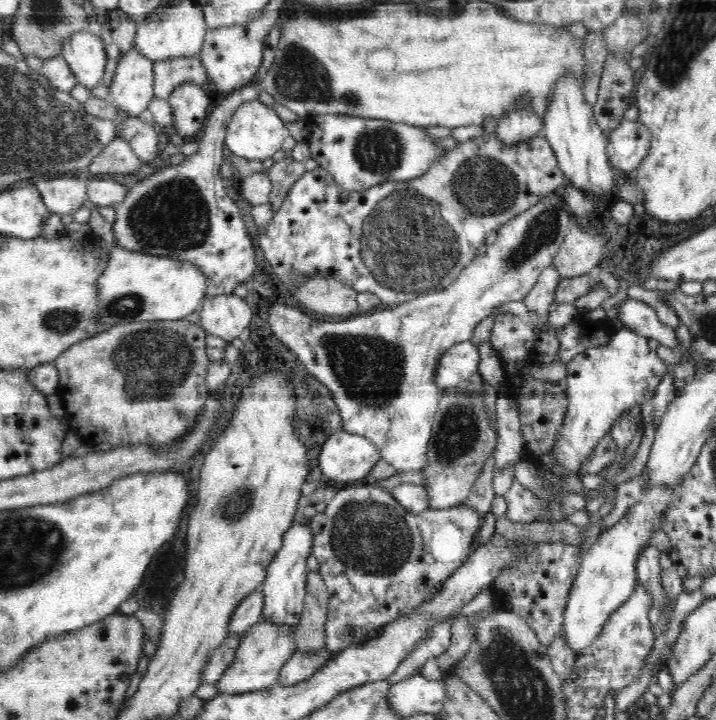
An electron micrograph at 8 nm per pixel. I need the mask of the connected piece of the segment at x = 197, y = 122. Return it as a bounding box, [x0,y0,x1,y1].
[167,82,210,141]

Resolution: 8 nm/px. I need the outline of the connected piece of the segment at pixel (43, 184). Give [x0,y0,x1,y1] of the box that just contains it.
[34,176,87,214]

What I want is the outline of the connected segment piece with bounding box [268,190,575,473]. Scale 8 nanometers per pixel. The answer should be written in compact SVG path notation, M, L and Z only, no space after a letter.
M558 190L548 193L540 202L534 204L532 208L517 214L513 219L510 219L506 224L503 224L496 230L498 236L496 236L496 242L487 246L486 251L480 255L476 255L476 258L468 265L464 267L464 270L457 276L457 279L444 290L438 292L430 292L423 294L420 298L415 298L412 302L408 301L399 305L389 306L387 309L380 311L372 310L364 316L356 316L356 318L348 318L348 320L342 320L342 322L328 322L328 320L314 320L310 316L306 316L300 306L292 307L286 304L276 304L276 306L268 306L268 312L270 312L270 326L276 334L278 340L282 340L286 346L290 346L294 350L294 354L298 354L300 362L306 366L308 373L317 378L326 388L332 392L332 397L338 406L340 416L343 422L343 430L349 434L358 434L364 438L368 438L379 449L381 458L388 462L394 469L400 473L402 472L423 472L428 467L428 452L429 443L433 435L433 420L435 419L439 397L442 395L442 391L439 390L436 385L436 368L438 368L438 362L442 358L442 354L446 350L457 345L459 342L464 342L472 338L472 332L476 328L476 324L480 320L484 320L486 316L490 316L490 312L504 304L504 302L514 302L514 300L522 301L523 298L534 288L540 273L550 266L553 266L554 257L557 255L558 249L568 234L568 229L575 223L574 216L563 202L563 198L558 193Z

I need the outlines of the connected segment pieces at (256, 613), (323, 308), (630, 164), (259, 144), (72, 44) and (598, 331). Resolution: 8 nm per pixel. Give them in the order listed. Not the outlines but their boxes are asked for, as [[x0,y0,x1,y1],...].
[[227,586,263,640],[293,277,358,314],[606,120,651,172],[225,100,290,161],[60,30,106,89],[557,310,612,364]]

